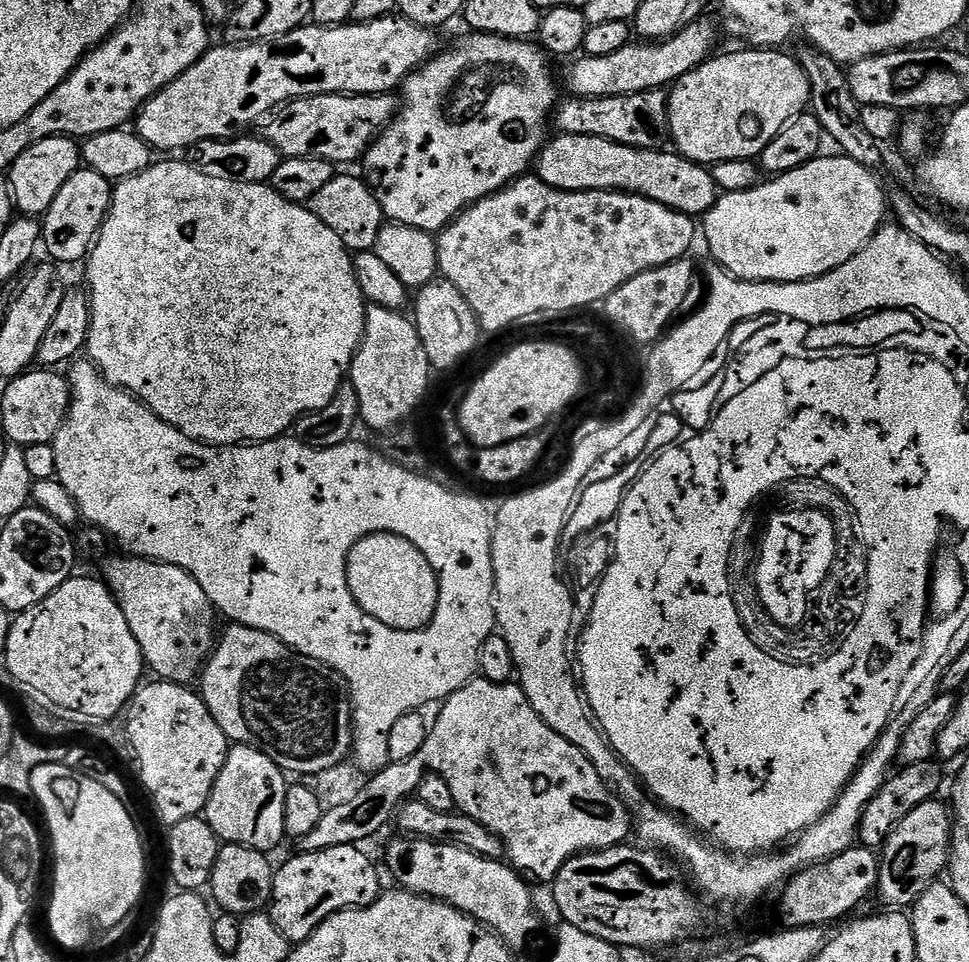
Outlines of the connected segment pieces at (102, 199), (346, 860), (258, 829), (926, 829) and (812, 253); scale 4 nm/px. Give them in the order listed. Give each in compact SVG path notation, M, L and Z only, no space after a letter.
M81 166L70 178L66 186L58 190L50 210L42 217L42 248L48 251L47 259L57 265L76 264L85 259L100 235L100 227L112 208L113 181L98 174L94 169Z
M347 844L317 852L300 852L275 869L270 915L274 926L295 946L308 940L326 918L348 908L365 908L382 895L380 876L363 847Z
M245 744L229 747L228 757L218 774L218 778L212 787L212 793L208 799L206 819L215 830L224 844L237 844L253 848L259 852L271 853L271 848L276 848L286 840L284 835L284 811L286 810L286 790L289 781L286 773L266 754L262 754L257 748L251 748Z
M933 798L914 806L902 822L892 831L879 853L880 881L878 896L896 910L904 910L916 900L930 885L937 883L945 875L948 855L952 853L952 813L947 803L939 804Z
M821 154L816 159L811 160L809 164L803 164L789 172L773 175L771 178L756 184L750 190L738 190L737 192L725 192L717 195L714 206L709 212L704 213L702 217L702 240L704 236L705 242L708 243L709 254L716 259L713 261L738 280L754 280L757 282L771 282L773 284L793 284L799 280L815 280L816 277L824 276L830 270L850 262L850 258L854 258L854 254L858 254L866 247L872 235L885 223L886 217L890 212L889 193L886 191L886 188L880 185L880 180L876 177L878 175L873 169L860 165L843 154L835 155L827 156L827 154Z

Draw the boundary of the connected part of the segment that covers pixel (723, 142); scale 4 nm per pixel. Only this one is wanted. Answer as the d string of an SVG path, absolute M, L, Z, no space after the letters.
M744 50L748 52L728 52L725 56L719 54L713 55L711 58L699 64L697 68L691 68L686 75L671 85L668 92L668 131L667 135L672 136L675 151L679 155L684 156L687 160L693 160L695 164L711 166L718 162L730 162L731 160L756 160L762 150L766 150L766 146L774 138L774 134L778 134L778 130L782 130L782 126L786 126L786 122L790 122L790 118L794 118L798 113L805 111L809 107L812 92L810 82L807 75L803 72L802 66L791 55L788 56L784 50Z

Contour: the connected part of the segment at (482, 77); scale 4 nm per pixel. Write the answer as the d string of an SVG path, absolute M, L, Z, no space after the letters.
M472 32L467 34L449 52L441 51L425 61L420 68L406 77L402 85L402 93L398 100L398 111L395 116L389 120L383 132L376 137L372 147L364 153L362 165L364 164L363 179L369 188L378 198L378 202L384 211L385 221L401 224L402 226L414 226L423 232L439 234L464 211L465 208L472 207L479 200L492 196L495 192L511 184L513 180L520 179L535 165L536 157L540 154L540 149L546 143L543 124L549 123L554 109L558 103L556 96L556 80L552 77L552 68L549 57L535 43L528 40L511 40L501 36L487 36L481 32Z

